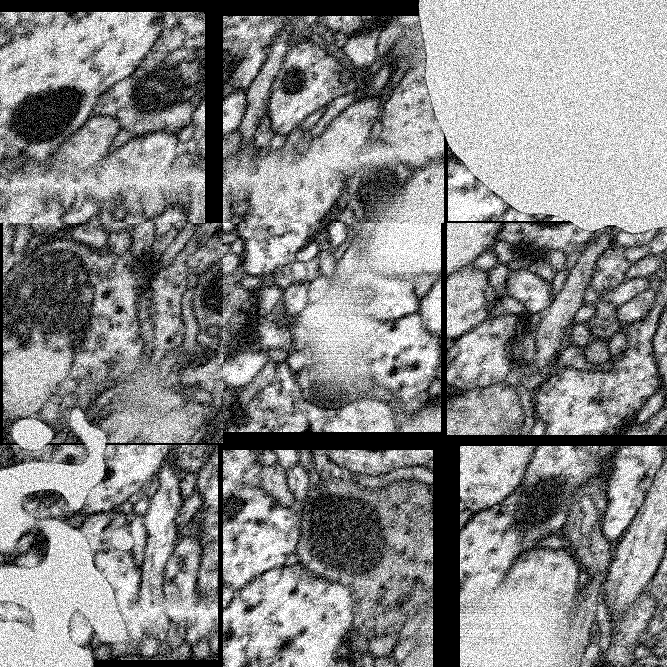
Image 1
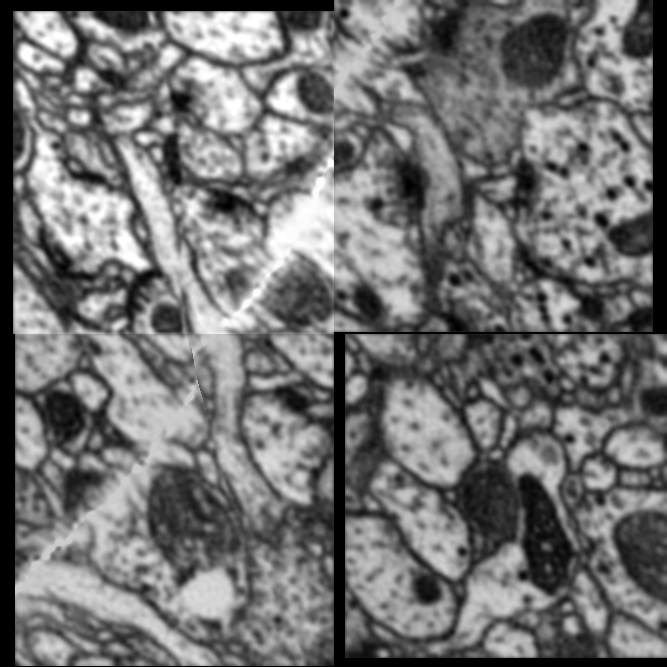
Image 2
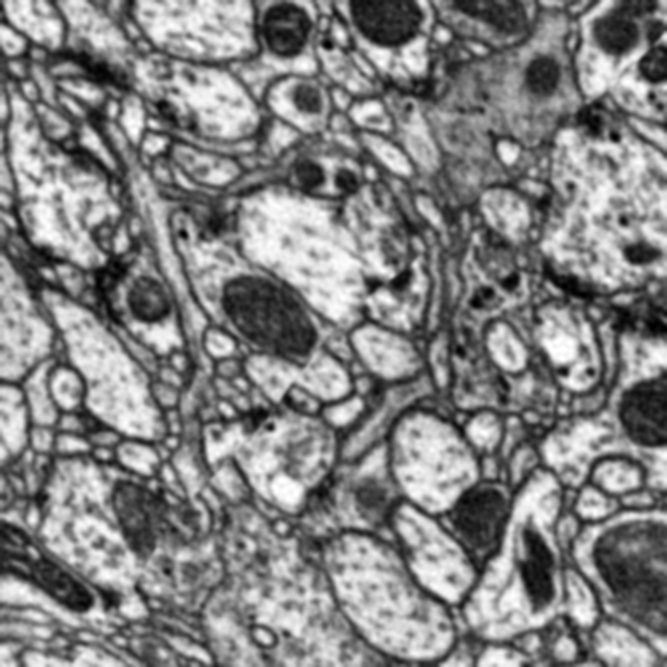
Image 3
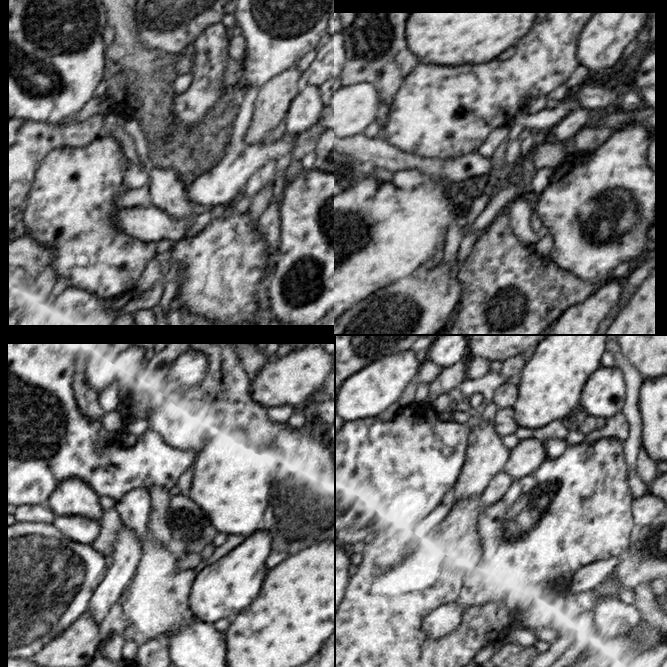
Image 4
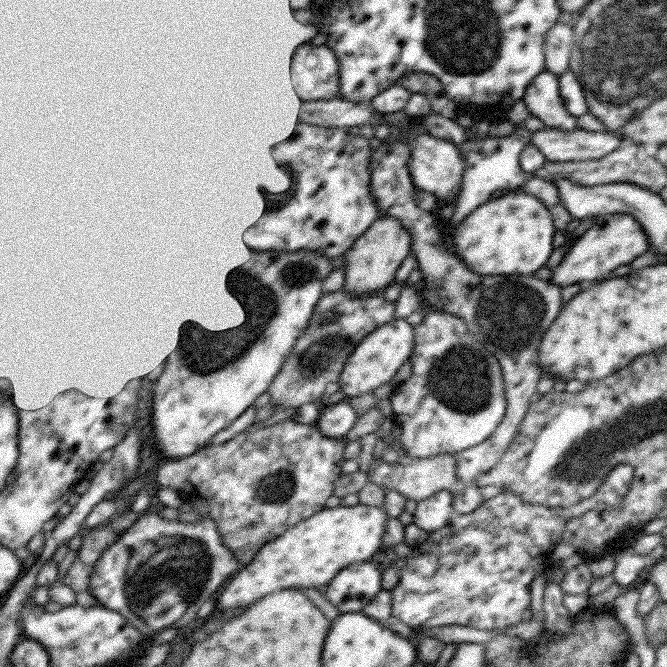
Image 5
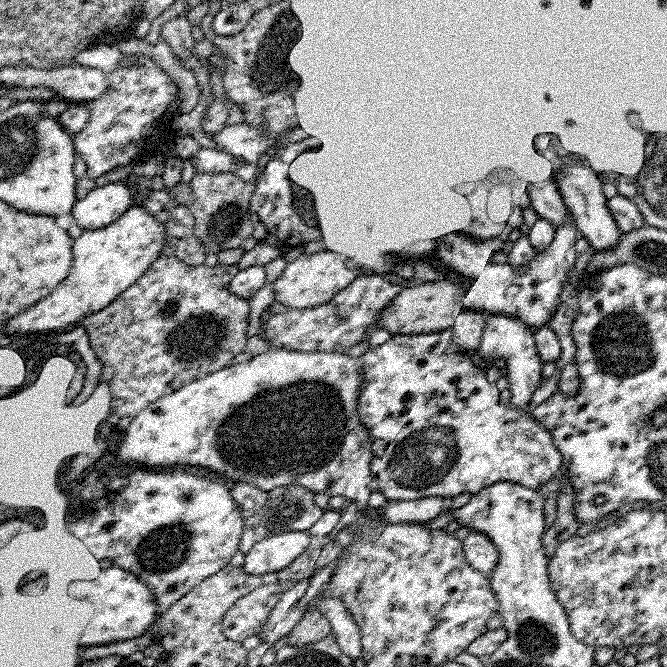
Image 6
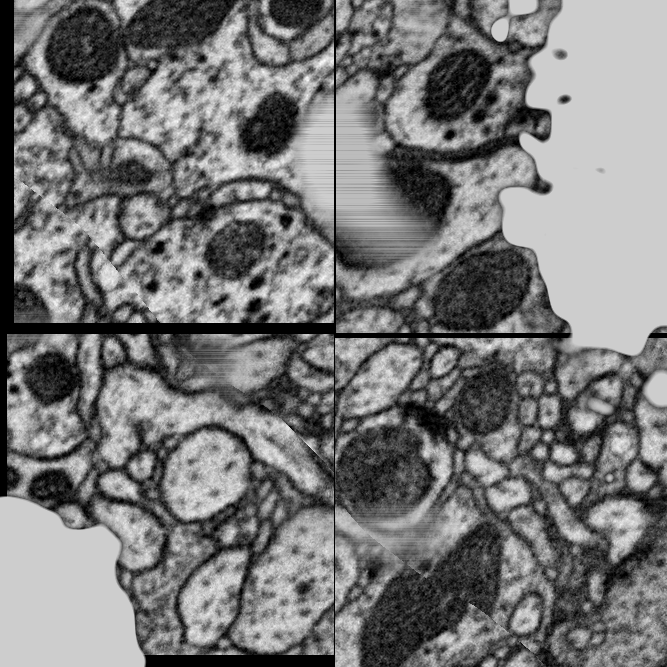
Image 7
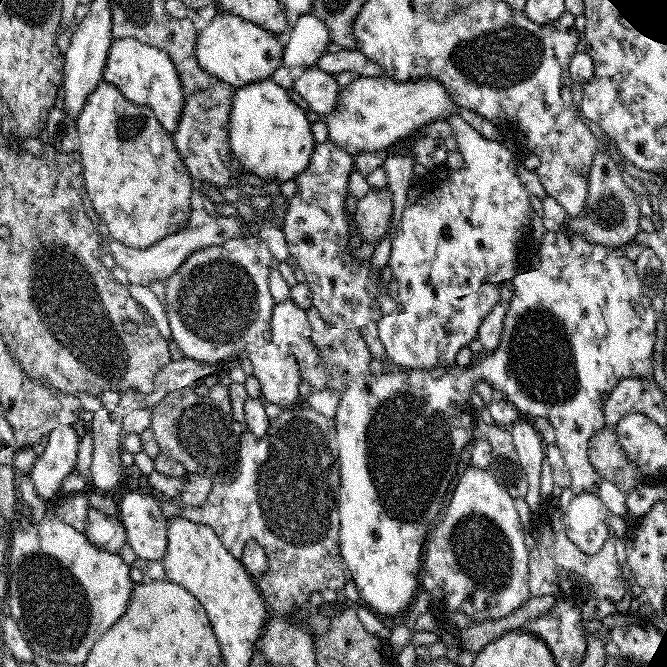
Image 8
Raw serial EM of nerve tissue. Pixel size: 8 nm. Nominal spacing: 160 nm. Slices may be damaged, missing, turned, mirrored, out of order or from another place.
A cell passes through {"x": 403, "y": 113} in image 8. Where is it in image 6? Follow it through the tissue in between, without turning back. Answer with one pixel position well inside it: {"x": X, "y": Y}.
{"x": 532, "y": 294}

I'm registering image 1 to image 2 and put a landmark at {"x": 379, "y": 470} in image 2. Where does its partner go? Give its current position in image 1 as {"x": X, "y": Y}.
{"x": 530, "y": 503}

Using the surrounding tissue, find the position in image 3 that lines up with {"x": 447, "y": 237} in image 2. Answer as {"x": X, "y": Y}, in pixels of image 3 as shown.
{"x": 468, "y": 250}

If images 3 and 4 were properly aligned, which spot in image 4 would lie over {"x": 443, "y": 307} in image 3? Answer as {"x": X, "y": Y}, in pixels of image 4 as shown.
{"x": 249, "y": 313}

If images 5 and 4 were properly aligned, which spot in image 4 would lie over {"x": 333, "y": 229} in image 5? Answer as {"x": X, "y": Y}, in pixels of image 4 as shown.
{"x": 261, "y": 309}

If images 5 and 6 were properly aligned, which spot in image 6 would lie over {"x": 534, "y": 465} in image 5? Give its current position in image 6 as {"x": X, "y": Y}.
{"x": 279, "y": 86}

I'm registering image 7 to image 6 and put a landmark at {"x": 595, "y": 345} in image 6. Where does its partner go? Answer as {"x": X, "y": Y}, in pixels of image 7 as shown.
{"x": 66, "y": 378}

